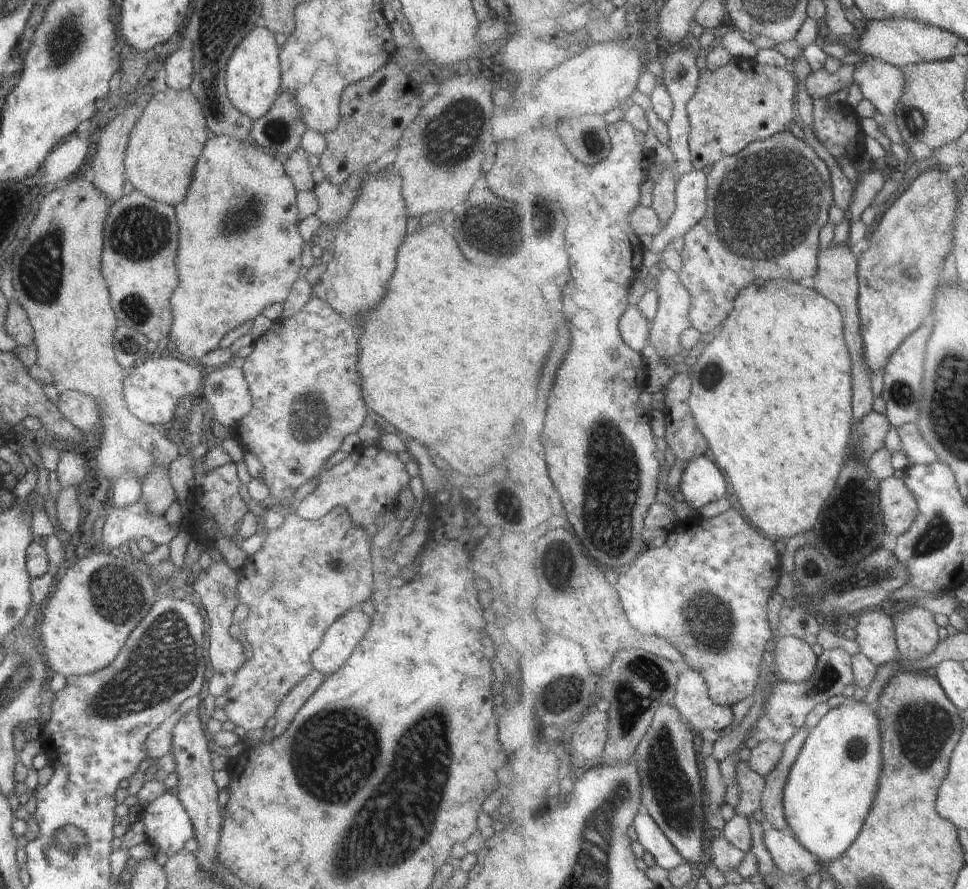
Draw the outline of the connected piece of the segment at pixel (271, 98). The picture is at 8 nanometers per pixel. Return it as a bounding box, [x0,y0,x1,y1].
[226,28,281,122]

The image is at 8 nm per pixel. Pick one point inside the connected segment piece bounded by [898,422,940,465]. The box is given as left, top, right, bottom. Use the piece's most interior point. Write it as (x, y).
(914, 444)

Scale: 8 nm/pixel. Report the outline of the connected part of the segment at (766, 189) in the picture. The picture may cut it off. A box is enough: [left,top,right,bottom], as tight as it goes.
[680,131,836,334]

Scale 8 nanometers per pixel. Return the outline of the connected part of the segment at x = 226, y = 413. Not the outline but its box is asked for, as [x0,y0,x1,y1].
[199,365,251,429]

